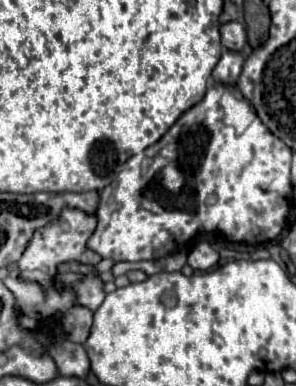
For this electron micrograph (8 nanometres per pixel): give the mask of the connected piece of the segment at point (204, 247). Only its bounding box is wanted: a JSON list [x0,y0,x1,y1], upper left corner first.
[188,243,218,271]

